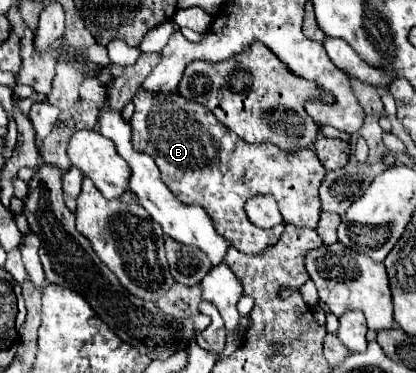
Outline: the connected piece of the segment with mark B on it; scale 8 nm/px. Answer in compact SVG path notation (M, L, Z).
M140 86L132 102L132 146L152 156L160 168L162 182L174 196L184 204L202 206L214 220L218 234L224 234L236 250L256 256L274 246L284 230L282 224L262 230L248 220L244 204L258 194L272 194L276 198L284 222L306 228L318 226L322 212L318 188L326 170L312 148L286 154L270 142L248 144L222 126L206 106L188 102L178 92L152 94Z

